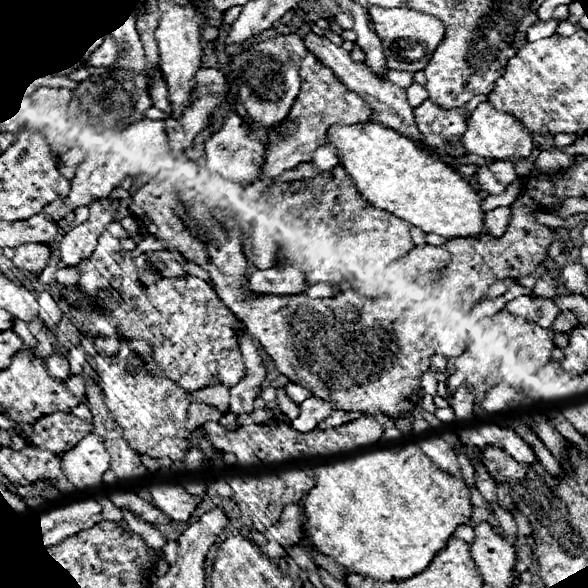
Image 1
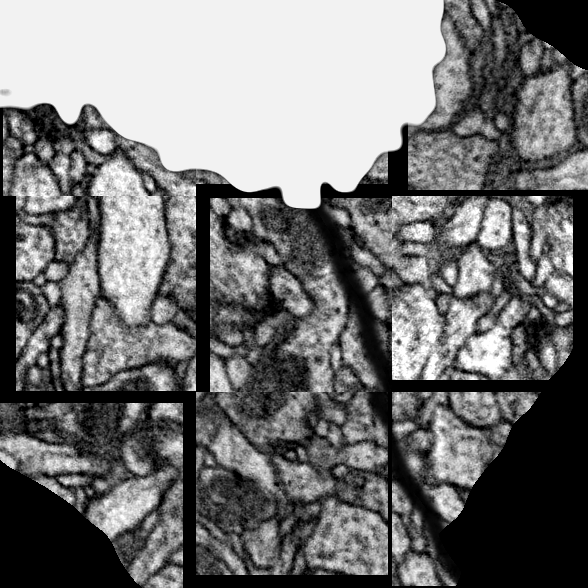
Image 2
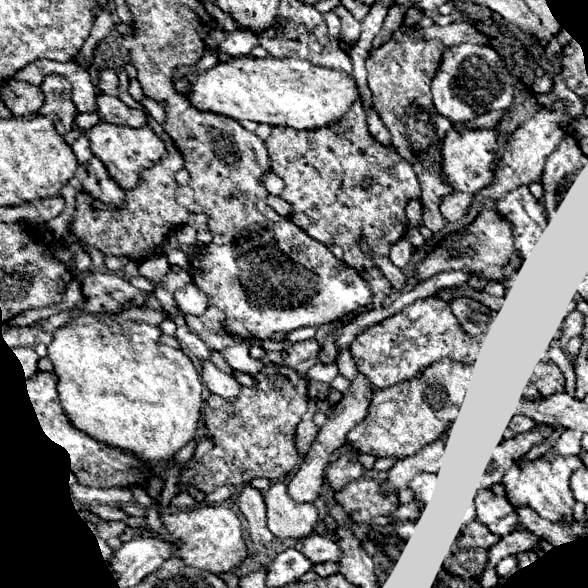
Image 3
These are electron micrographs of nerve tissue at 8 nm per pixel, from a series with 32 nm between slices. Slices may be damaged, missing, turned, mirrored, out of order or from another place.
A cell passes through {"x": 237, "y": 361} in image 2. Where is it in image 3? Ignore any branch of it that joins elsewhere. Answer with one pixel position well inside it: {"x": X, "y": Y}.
{"x": 455, "y": 207}

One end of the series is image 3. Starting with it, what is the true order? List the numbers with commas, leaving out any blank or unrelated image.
3, 1, 2

